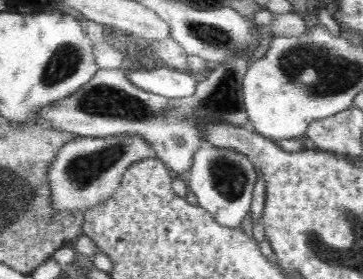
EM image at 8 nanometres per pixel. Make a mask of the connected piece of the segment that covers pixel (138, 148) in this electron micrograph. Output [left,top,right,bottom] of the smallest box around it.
[47,135,157,213]

